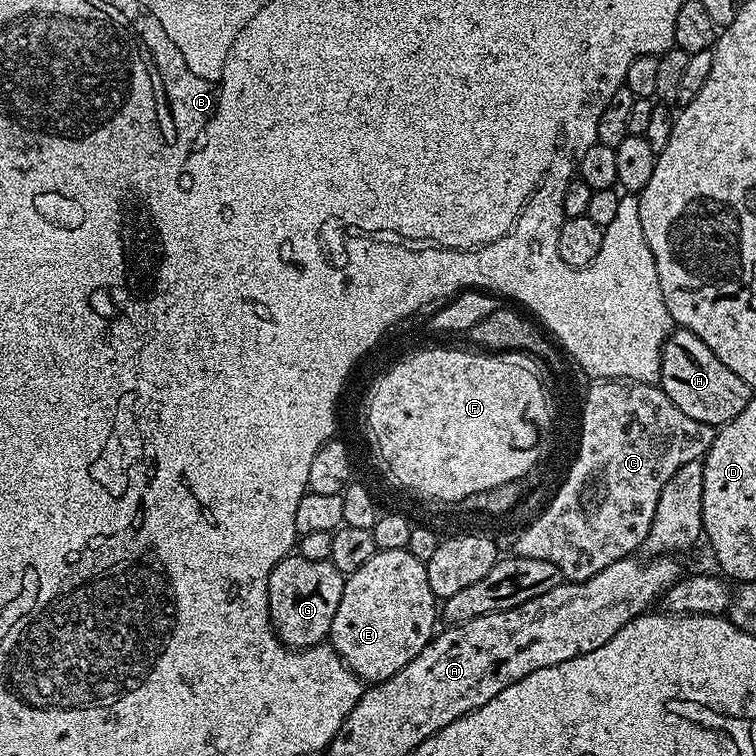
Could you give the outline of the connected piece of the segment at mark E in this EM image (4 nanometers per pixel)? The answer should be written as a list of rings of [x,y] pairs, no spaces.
[[[407,548],[378,550],[370,562],[347,573],[330,643],[361,681],[389,680],[432,640],[437,631],[436,616],[438,620],[438,598],[430,590],[426,564]]]

